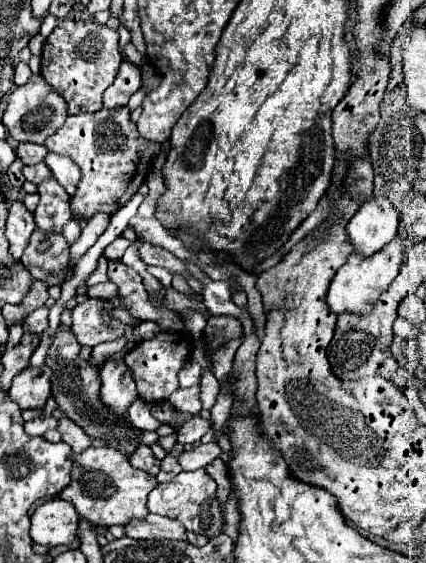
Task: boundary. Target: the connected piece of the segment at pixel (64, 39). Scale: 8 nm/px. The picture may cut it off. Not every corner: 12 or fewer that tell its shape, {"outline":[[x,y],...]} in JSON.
{"outline":[[65,19],[41,75],[69,115],[99,111],[123,61],[115,29]]}

